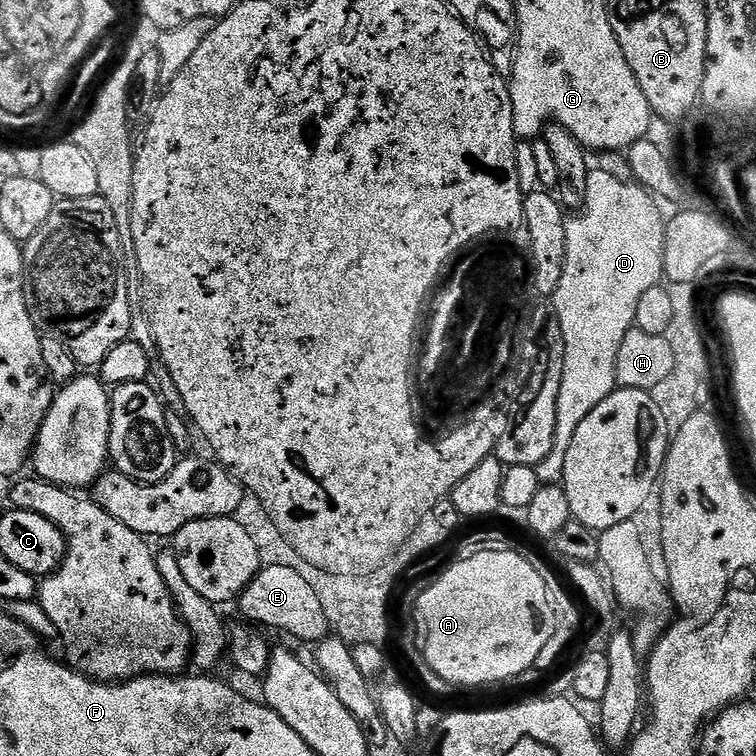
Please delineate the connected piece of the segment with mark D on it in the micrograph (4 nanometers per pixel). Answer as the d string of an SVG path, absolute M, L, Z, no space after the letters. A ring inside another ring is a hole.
M589 171L584 204L573 215L576 217L568 220L562 282L558 282L558 290L554 297L556 303L554 320L562 326L564 365L562 382L558 386L558 418L554 426L554 447L552 452L546 454L546 458L542 458L542 462L538 462L535 466L538 480L542 484L563 481L566 450L570 450L570 442L578 426L582 426L582 422L589 416L590 410L598 406L598 402L606 402L606 398L610 398L610 394L618 387L616 383L618 346L622 346L622 338L626 338L626 334L636 323L638 301L642 299L642 294L646 294L646 290L657 287L665 279L666 220L665 217L660 217L661 205L648 189L641 188L639 183L631 179L628 180L619 180L612 172Z

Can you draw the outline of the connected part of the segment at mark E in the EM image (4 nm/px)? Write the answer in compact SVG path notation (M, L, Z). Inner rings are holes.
M290 566L261 567L248 589L241 594L238 607L244 611L245 621L265 629L277 628L296 640L319 642L330 632L328 619L322 610L322 602L318 602L318 594L314 594L313 588L306 583L306 578L302 578L302 574L298 574L298 570Z

